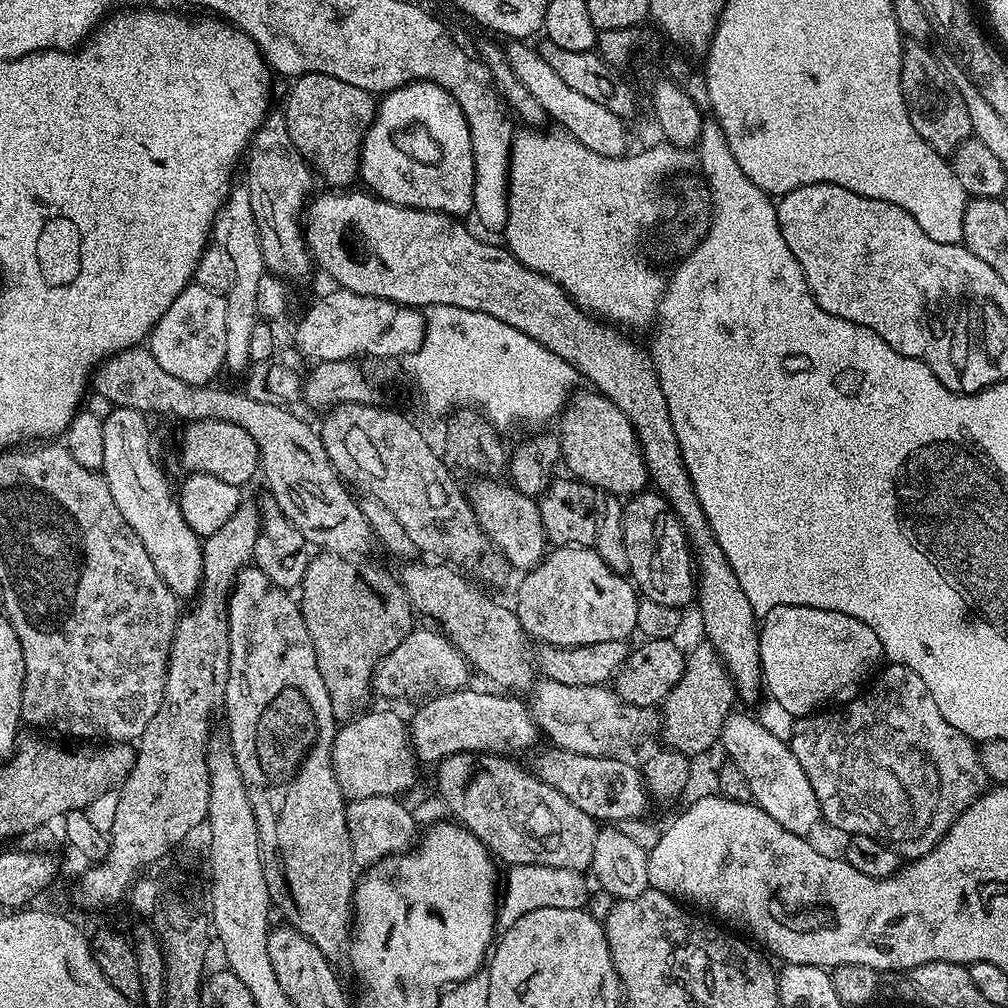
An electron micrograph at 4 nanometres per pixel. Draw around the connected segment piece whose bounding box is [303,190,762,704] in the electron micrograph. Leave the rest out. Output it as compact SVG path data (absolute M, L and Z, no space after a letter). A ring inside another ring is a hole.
M324 190L316 201L313 199L307 205L306 223L303 225L304 240L315 267L320 267L330 279L337 280L335 283L339 287L354 294L389 300L405 308L427 310L433 304L441 304L478 314L490 314L490 318L498 318L498 322L514 326L514 330L534 338L534 342L546 346L546 350L550 350L555 356L570 362L583 379L585 376L592 383L589 385L595 391L614 402L614 406L618 406L618 410L622 410L622 414L630 418L636 437L640 439L640 449L644 455L644 464L648 467L651 487L672 507L688 536L694 564L698 569L695 599L698 604L700 600L700 620L704 623L705 634L708 635L705 636L707 643L712 644L722 658L732 685L736 687L737 697L748 704L754 703L760 692L762 696L758 617L750 606L750 601L746 599L738 578L734 578L734 570L728 565L726 554L722 554L722 546L718 546L710 524L706 522L706 516L698 502L698 494L694 494L694 486L690 482L690 474L686 470L686 462L674 434L674 422L670 422L666 394L662 394L662 386L658 382L651 355L645 349L643 352L634 341L627 340L619 327L609 326L577 306L561 284L555 284L550 277L522 266L522 262L515 260L507 247L479 240L457 217L447 216L445 212L404 208L401 204L381 200L367 191L348 191L352 190Z

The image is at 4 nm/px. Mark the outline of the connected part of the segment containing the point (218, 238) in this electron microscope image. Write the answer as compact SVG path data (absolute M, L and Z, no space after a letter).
M236 186L229 191L222 205L216 212L216 220L212 224L211 239L215 247L226 250L230 254L234 266L234 286L224 296L226 304L226 346L225 369L237 374L243 373L250 364L249 341L253 337L259 312L257 307L258 282L266 274L262 248L259 245L258 226L250 206L250 194L244 186Z

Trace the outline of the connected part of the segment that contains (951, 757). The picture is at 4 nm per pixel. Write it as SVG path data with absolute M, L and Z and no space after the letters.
M889 663L887 667L855 700L835 710L799 717L793 723L796 725L790 743L794 758L802 762L802 770L806 770L810 786L814 786L825 821L841 828L844 834L866 834L892 848L901 858L917 860L934 850L952 823L986 791L990 781L982 770L977 745L942 718L942 710L938 710L934 694L926 690L926 682L901 664Z

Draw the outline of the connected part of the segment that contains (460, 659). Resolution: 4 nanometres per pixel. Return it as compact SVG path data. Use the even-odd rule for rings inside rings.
M413 627L412 632L406 638L402 638L402 642L398 642L398 646L394 650L390 650L390 654L386 654L380 659L376 665L374 674L372 675L371 689L380 696L389 696L392 700L416 700L431 697L433 694L442 692L459 692L461 688L469 687L468 672L470 673L470 665L465 660L463 654L456 648L446 636L439 631L431 632L428 628Z

